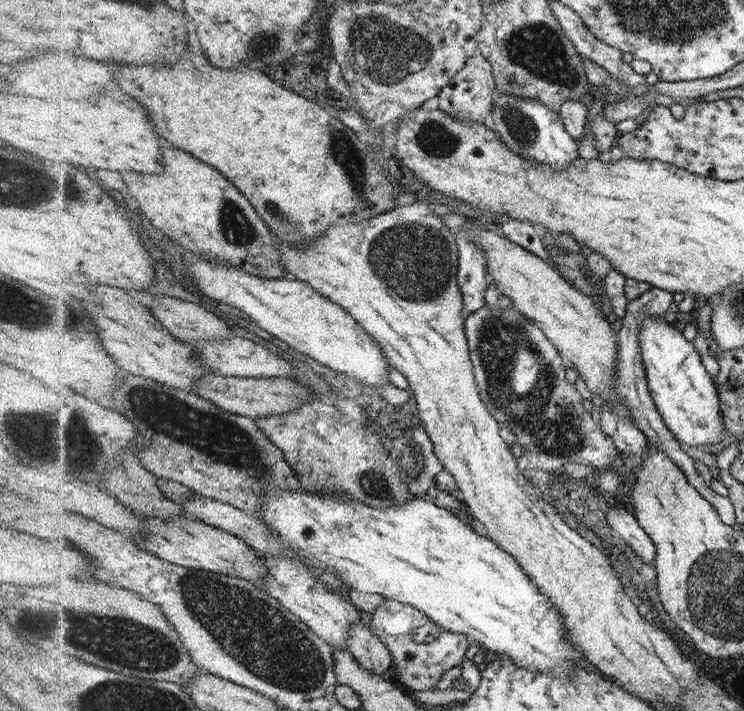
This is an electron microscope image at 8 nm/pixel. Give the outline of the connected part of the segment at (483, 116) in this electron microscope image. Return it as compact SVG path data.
M476 52L466 60L464 68L459 70L450 79L449 84L438 93L438 108L458 121L471 120L472 122L479 122L479 124L490 126L490 129L496 131L492 127L493 116L491 113L496 86L493 81L492 71L491 64L483 54Z

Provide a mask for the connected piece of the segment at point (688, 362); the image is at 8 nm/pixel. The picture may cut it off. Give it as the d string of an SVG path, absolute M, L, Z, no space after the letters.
M662 315L642 320L636 340L643 358L647 385L662 421L679 442L710 452L708 446L722 442L726 428L722 424L722 404L718 404L716 386L704 370L700 354L694 344L684 338L683 332L664 321Z

